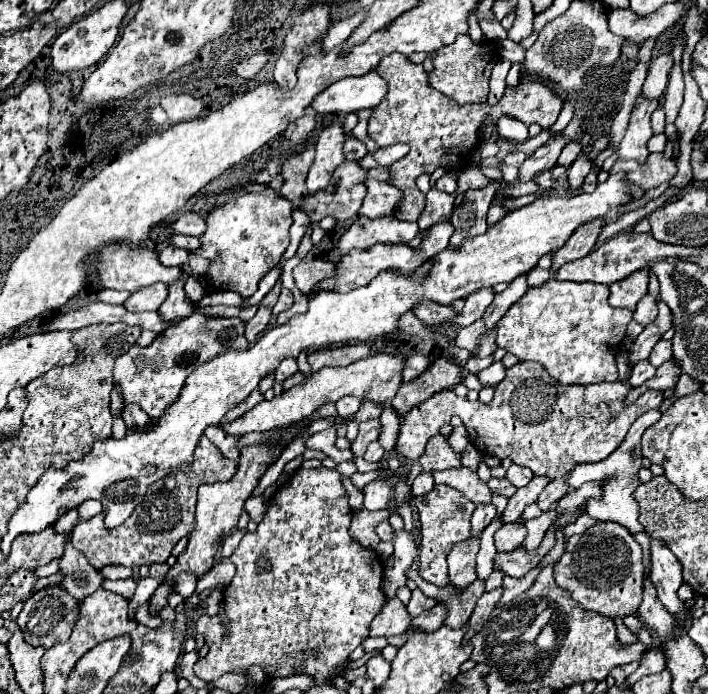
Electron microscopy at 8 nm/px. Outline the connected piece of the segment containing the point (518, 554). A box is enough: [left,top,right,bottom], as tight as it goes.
[494,527,556,577]

